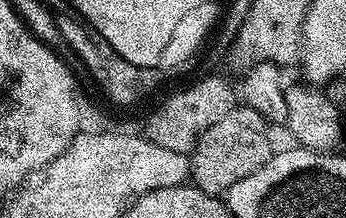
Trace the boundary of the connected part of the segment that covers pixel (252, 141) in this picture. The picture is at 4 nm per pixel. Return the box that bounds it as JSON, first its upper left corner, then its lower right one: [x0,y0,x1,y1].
[189,104,272,195]

